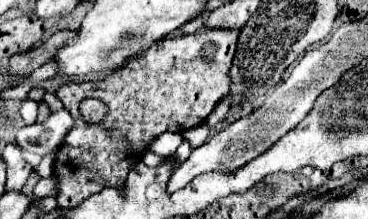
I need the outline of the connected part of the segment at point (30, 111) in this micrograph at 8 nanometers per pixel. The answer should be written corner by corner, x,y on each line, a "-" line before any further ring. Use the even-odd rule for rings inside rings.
25,99
19,111
21,111
21,117
23,117
25,125
33,125
35,123
35,119
37,119
37,103
35,101

